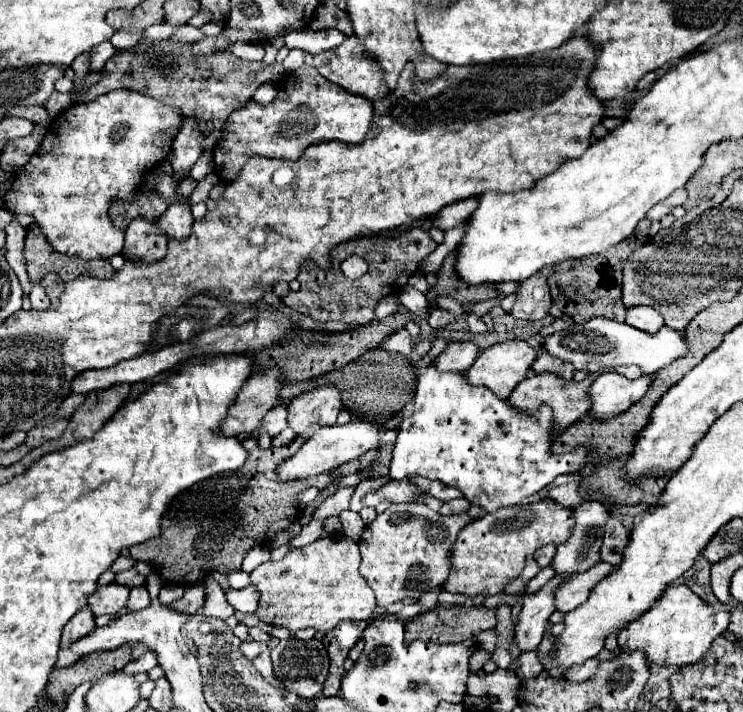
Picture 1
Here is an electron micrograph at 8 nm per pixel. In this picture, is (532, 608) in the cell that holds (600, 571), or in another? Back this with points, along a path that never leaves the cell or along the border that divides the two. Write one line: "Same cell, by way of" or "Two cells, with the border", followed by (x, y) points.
Two cells, with the border (557, 611), (555, 605), (555, 595), (557, 589), (561, 585), (563, 585), (563, 583), (569, 581), (569, 579), (576, 574)

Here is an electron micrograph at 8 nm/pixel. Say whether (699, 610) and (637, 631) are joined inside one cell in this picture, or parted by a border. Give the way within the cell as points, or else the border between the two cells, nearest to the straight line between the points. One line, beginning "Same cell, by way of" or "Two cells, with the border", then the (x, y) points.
Same cell, by way of (683, 607), (652, 617), (646, 624)

